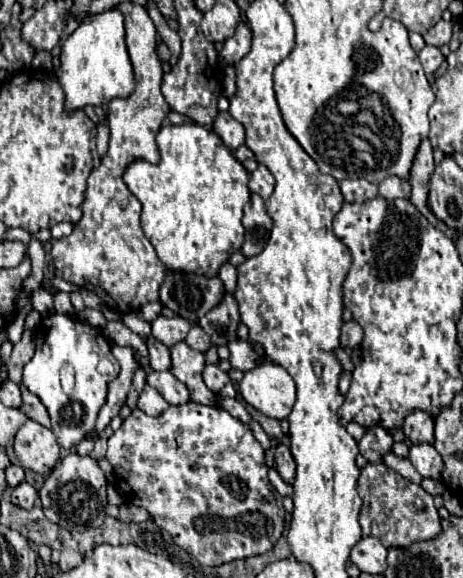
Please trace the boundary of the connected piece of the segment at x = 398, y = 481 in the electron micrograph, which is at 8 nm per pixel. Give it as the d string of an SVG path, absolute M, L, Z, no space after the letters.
M383 463L365 465L361 469L357 491L363 499L359 515L363 537L373 535L379 537L385 547L403 547L439 535L441 519L433 505L433 497L427 491L423 491L421 485L407 481L391 467L385 467Z

